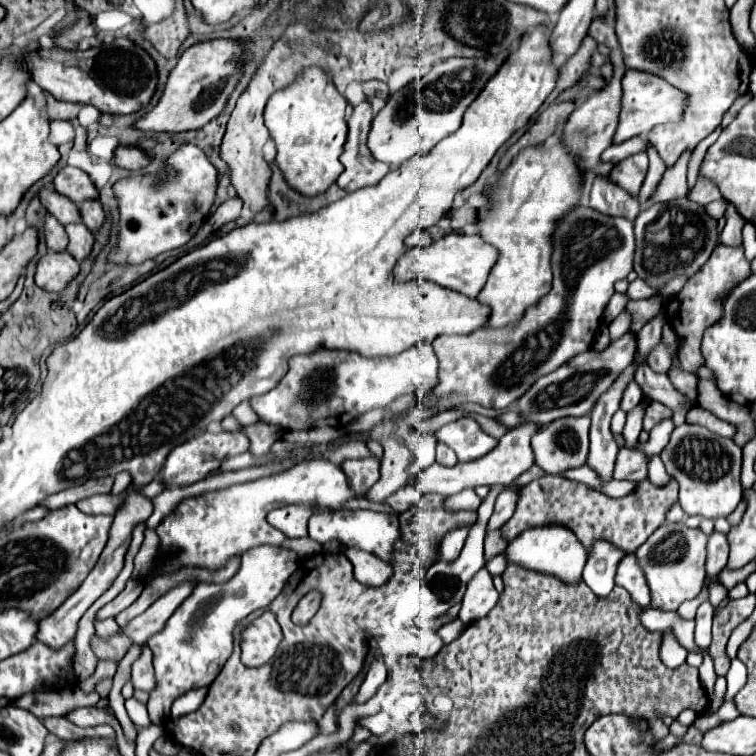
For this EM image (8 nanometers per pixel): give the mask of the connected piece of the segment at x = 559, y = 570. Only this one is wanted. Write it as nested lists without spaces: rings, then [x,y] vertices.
[[[553,525],[553,529],[533,529],[529,533],[523,533],[517,537],[517,541],[511,541],[505,549],[505,557],[509,565],[517,565],[529,571],[551,575],[567,585],[581,583],[583,567],[587,561],[585,549],[581,549],[581,543],[569,533],[569,529],[561,529],[559,525]]]

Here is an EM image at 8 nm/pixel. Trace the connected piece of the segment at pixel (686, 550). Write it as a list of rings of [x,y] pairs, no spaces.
[[[663,523],[635,551],[637,563],[651,591],[651,607],[677,611],[683,601],[699,597],[705,583],[705,535],[701,529],[689,529],[685,523]]]

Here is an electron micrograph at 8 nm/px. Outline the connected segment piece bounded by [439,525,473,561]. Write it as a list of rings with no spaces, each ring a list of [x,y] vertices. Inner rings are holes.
[[[463,525],[463,527],[459,527],[459,529],[451,529],[443,539],[441,539],[441,549],[439,549],[439,553],[441,553],[441,559],[445,559],[445,561],[453,561],[459,553],[461,553],[461,549],[463,549],[463,545],[465,545],[465,539],[467,539],[467,535],[469,535],[469,531],[471,531],[471,527],[473,525]]]

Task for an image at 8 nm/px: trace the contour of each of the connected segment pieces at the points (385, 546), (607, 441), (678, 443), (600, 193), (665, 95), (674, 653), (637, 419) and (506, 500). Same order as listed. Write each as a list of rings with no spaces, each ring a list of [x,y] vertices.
[[[345,511],[345,513],[319,513],[311,515],[309,519],[309,537],[319,541],[321,545],[329,541],[339,541],[345,547],[357,547],[371,555],[377,555],[385,563],[393,565],[393,553],[395,553],[395,541],[401,537],[399,529],[399,517],[395,513],[379,513],[379,511]]]
[[[634,362],[625,368],[609,391],[601,395],[601,401],[597,401],[597,409],[591,413],[591,447],[589,447],[589,457],[587,465],[593,465],[601,477],[609,477],[613,473],[615,457],[617,457],[617,443],[613,441],[613,433],[610,429],[611,419],[614,413],[620,409],[620,402],[623,391],[629,381],[634,379]]]
[[[681,425],[671,433],[671,441],[661,451],[661,459],[667,467],[667,473],[679,481],[679,505],[687,515],[701,515],[705,519],[729,517],[741,501],[741,447],[735,445],[733,439],[725,439],[701,425]]]
[[[597,175],[593,181],[591,207],[601,213],[625,217],[629,221],[633,221],[637,217],[637,213],[641,211],[641,203],[605,175]]]
[[[627,69],[623,75],[623,97],[621,97],[621,119],[619,127],[615,131],[613,143],[627,141],[635,135],[647,135],[655,125],[669,123],[681,119],[681,115],[687,109],[689,95],[677,87],[673,87],[669,81],[649,73],[649,71],[637,71],[637,69]]]
[[[665,635],[663,643],[661,643],[661,661],[669,667],[669,669],[677,669],[685,663],[687,659],[687,649],[681,647],[673,635]]]
[[[643,397],[641,403],[627,413],[627,423],[625,423],[625,429],[623,429],[627,445],[635,445],[637,443],[637,437],[639,437],[639,433],[643,429],[643,417],[645,417],[645,411],[647,411],[649,405],[651,405],[651,399]]]
[[[509,487],[497,497],[495,513],[493,513],[493,517],[489,519],[489,523],[487,523],[487,533],[489,533],[489,531],[495,531],[495,529],[501,529],[501,525],[513,515],[515,501],[518,499],[518,492],[518,488]]]

